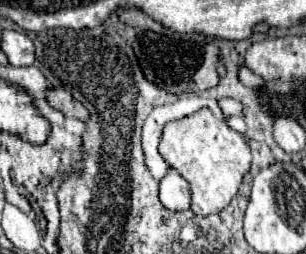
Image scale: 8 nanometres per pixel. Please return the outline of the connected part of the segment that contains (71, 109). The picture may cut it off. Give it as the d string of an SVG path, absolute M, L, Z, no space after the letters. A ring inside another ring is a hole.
M55 88L55 90L49 90L49 100L51 104L55 104L55 108L59 108L65 116L71 116L71 118L77 118L81 122L87 122L89 120L89 110L71 96L71 92L67 92L65 88Z

